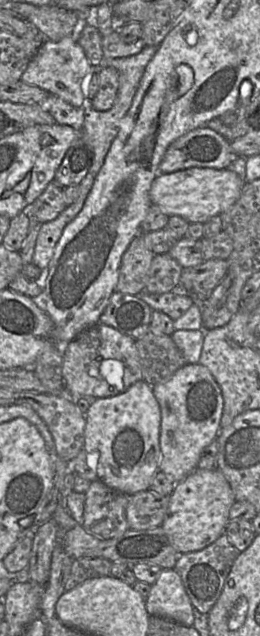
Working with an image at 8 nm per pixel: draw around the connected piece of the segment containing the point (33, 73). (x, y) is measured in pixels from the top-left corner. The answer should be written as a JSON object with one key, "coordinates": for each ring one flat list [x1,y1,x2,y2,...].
{"coordinates":[[64,37,59,41,45,40,29,62,20,80,39,87,74,107,84,108,84,103,88,101,86,99,87,82,84,83,84,78,93,71,93,67,78,42,71,37]]}

